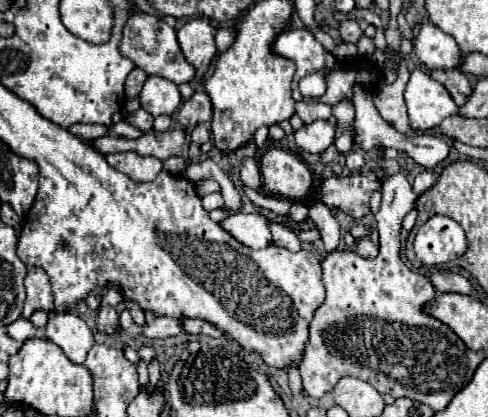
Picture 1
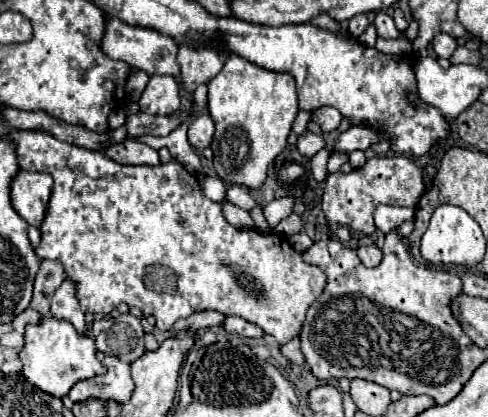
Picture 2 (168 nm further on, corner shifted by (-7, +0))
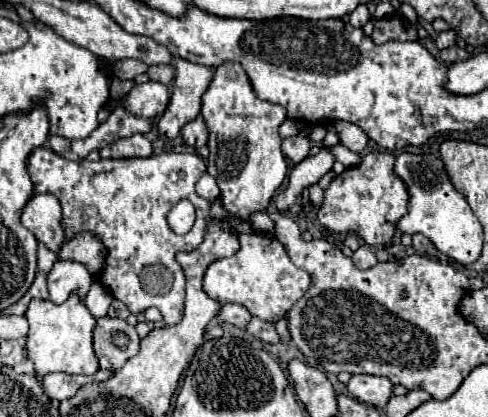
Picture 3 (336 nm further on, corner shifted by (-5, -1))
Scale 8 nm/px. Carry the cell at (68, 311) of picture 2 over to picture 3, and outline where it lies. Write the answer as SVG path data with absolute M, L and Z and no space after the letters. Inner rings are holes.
M56 259L50 273L48 273L48 291L52 303L62 303L68 295L78 289L80 297L86 297L92 285L92 275L84 263Z

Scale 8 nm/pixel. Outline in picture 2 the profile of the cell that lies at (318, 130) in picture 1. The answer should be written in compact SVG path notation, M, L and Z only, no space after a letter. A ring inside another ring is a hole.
M304 132L298 136L298 150L302 156L308 156L312 158L318 150L322 150L326 146L326 140L324 136L320 134L314 134L314 132Z

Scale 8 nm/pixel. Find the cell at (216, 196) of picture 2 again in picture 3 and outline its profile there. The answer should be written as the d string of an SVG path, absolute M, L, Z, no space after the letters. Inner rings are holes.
M204 173L200 179L198 179L198 183L196 183L196 193L200 195L200 197L204 197L204 199L218 199L218 195L220 195L220 189L218 189L218 183L216 183L216 179L214 177L210 177L208 173Z

